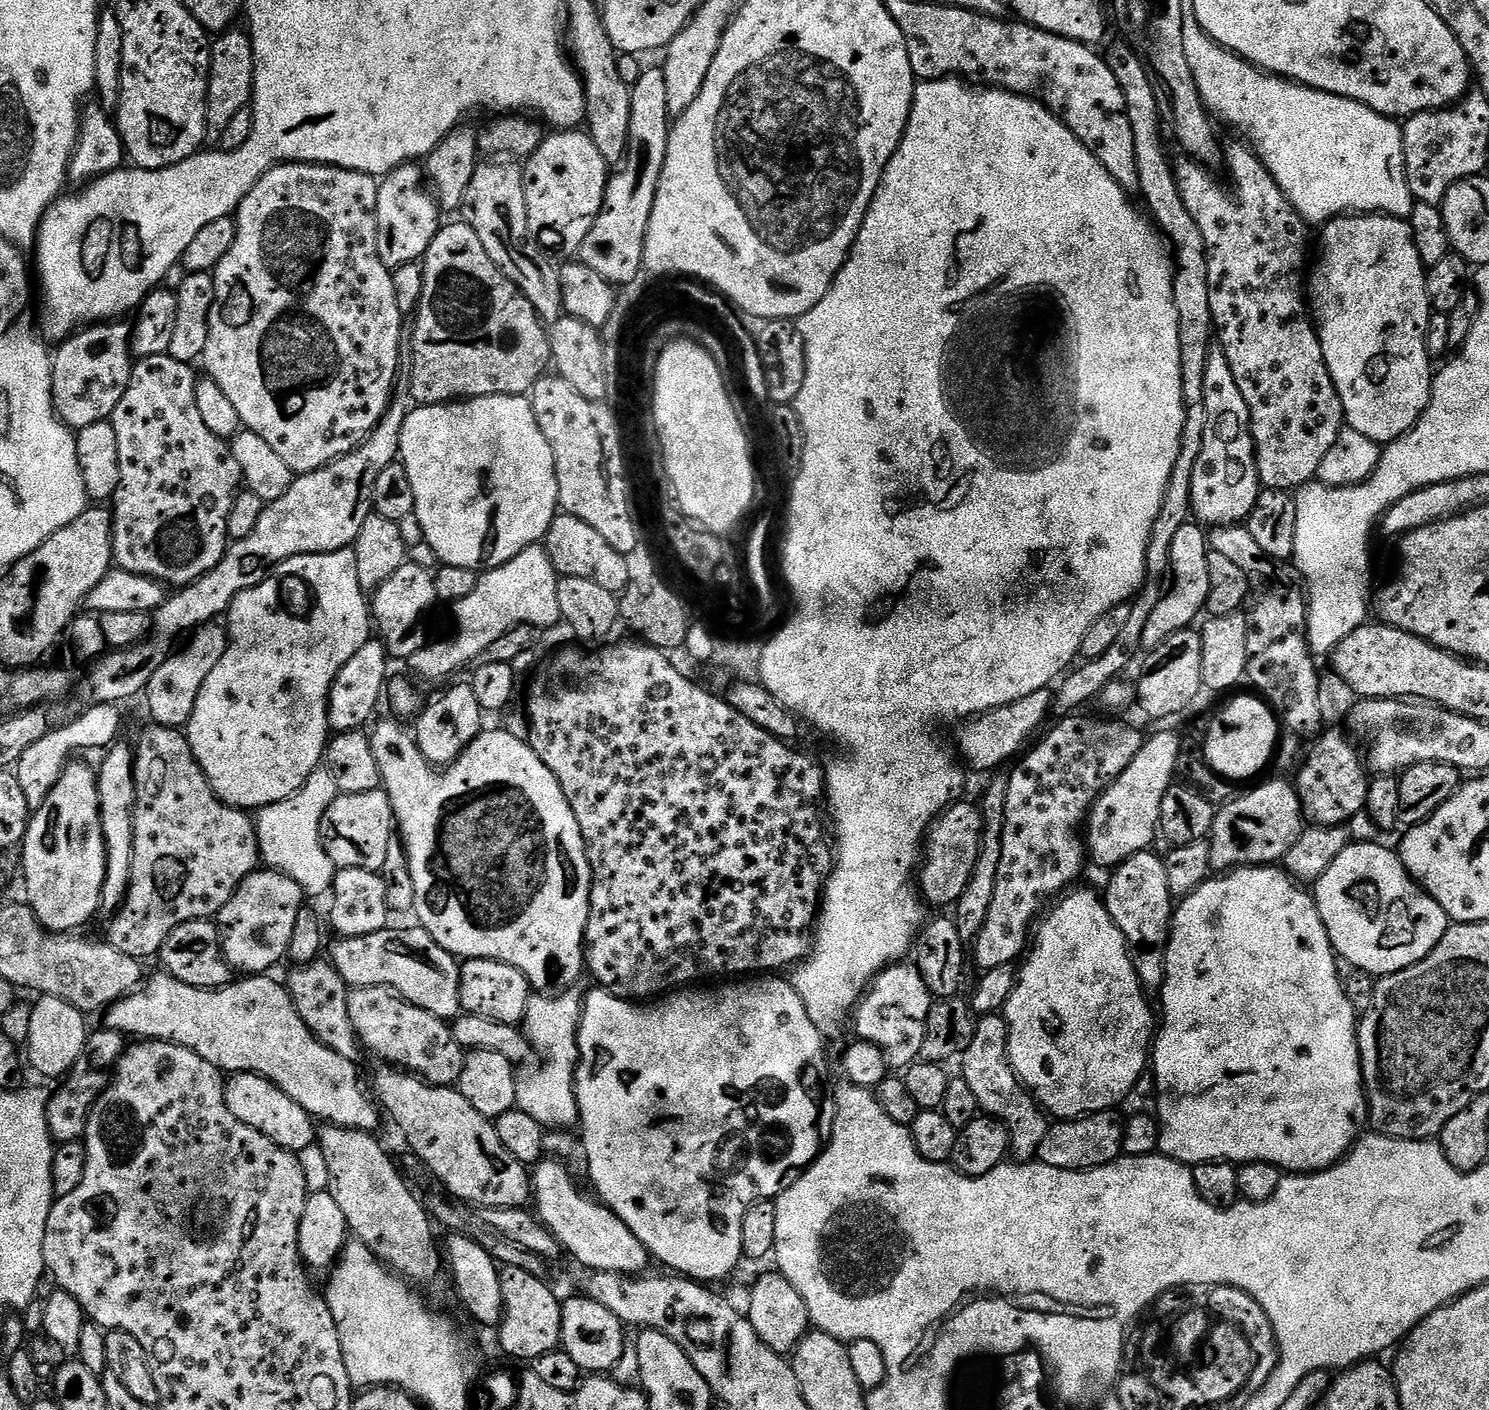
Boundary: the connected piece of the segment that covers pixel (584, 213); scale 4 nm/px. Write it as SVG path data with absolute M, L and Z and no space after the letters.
M556 130L545 135L538 150L534 150L534 154L523 161L522 167L524 169L529 237L548 254L551 252L579 253L586 234L590 234L590 230L602 210L604 191L610 175L610 165L604 161L602 154L598 154L598 146L594 146L587 131Z

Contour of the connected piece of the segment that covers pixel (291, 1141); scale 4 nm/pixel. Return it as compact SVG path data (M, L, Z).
M253 1072L229 1075L224 1085L224 1101L226 1106L230 1106L230 1114L234 1114L238 1122L246 1122L246 1126L258 1130L258 1134L266 1134L270 1142L286 1149L287 1152L298 1154L317 1139L318 1128L314 1123L314 1117L302 1110L302 1106L298 1106L294 1098L282 1094L280 1088L266 1078L254 1075Z

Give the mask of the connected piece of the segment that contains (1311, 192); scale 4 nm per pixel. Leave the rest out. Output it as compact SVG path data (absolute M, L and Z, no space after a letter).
M1190 10L1184 13L1182 42L1186 46L1190 70L1194 70L1196 75L1204 107L1221 125L1229 124L1249 136L1247 139L1254 145L1261 162L1268 167L1278 186L1288 196L1288 201L1309 225L1323 226L1345 214L1411 217L1414 197L1406 174L1404 129L1393 117L1379 116L1362 102L1319 92L1295 80L1273 76L1271 72L1257 68L1249 60L1214 42Z

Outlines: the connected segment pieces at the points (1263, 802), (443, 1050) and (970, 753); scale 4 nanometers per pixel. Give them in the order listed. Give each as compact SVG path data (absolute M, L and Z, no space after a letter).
M1291 779L1260 784L1253 792L1230 801L1224 809L1221 807L1217 811L1208 840L1213 873L1223 874L1234 868L1272 866L1283 861L1305 827L1304 811L1300 808L1296 786Z
M388 988L351 989L348 993L348 1017L356 1031L357 1040L367 1051L369 1048L374 1055L381 1056L385 1065L407 1070L433 1086L452 1086L459 1081L466 1052L458 1046L458 1042L454 1042L451 1027L445 1021L434 1018L434 1014L406 1002L397 992Z
M1043 688L1034 694L1026 694L1026 698L1018 698L1018 702L1010 702L1001 708L991 708L989 712L982 712L979 716L961 723L960 733L956 736L957 745L955 744L959 759L969 769L972 767L976 772L991 773L1004 766L1011 756L1019 757L1029 747L1028 739L1043 726L1044 719L1049 719L1052 698L1053 693L1048 688Z

